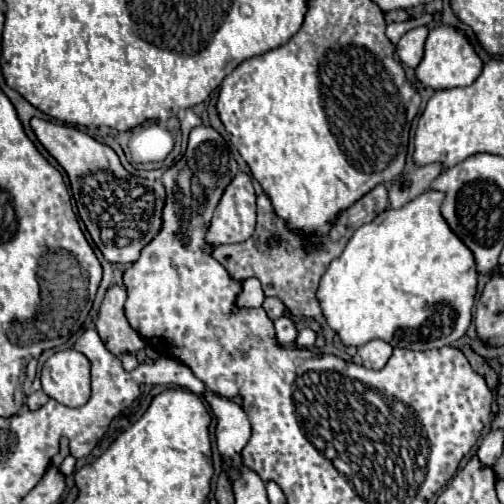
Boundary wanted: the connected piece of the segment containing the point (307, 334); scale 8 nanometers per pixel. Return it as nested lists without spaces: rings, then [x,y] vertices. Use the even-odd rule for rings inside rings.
[[[303,328],[301,332],[299,332],[299,336],[297,336],[297,340],[295,340],[295,344],[299,344],[299,346],[305,346],[305,348],[309,348],[309,346],[315,346],[315,342],[317,342],[317,332],[313,330],[313,328]]]

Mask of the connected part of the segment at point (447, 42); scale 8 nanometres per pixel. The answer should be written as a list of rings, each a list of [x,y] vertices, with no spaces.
[[[435,26],[425,42],[425,56],[421,60],[421,64],[415,68],[417,78],[435,88],[455,88],[455,86],[469,86],[471,82],[475,82],[475,78],[481,74],[483,62],[479,58],[479,54],[475,52],[475,46],[469,42],[469,38],[465,36],[463,30],[459,30],[457,26]]]

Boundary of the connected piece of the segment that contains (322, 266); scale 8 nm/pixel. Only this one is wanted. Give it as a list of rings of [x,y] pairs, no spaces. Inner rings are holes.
[[[379,184],[371,192],[367,192],[355,206],[351,206],[349,210],[345,210],[341,214],[341,218],[337,220],[337,224],[333,226],[333,230],[329,232],[327,238],[315,238],[315,242],[323,242],[321,250],[313,250],[313,252],[307,254],[305,248],[303,248],[303,242],[293,232],[287,230],[285,222],[275,214],[269,198],[265,194],[261,194],[257,198],[257,228],[255,228],[255,234],[249,240],[239,242],[239,244],[217,246],[213,256],[219,262],[223,262],[223,266],[227,266],[227,270],[233,278],[239,278],[239,280],[245,280],[249,276],[259,278],[261,284],[263,284],[265,296],[281,298],[281,302],[285,304],[285,308],[293,316],[317,318],[317,316],[321,316],[321,306],[319,306],[319,300],[317,300],[319,278],[325,274],[331,260],[335,260],[343,252],[343,248],[351,240],[353,232],[361,224],[365,224],[367,220],[371,222],[379,212],[383,212],[387,208],[389,208],[389,194],[387,194],[387,188],[383,184]]]

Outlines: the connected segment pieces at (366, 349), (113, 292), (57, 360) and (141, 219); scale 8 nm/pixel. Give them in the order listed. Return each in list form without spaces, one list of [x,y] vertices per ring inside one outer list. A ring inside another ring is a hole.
[[[371,340],[363,346],[357,348],[355,356],[353,356],[353,362],[359,364],[359,366],[365,366],[365,368],[373,368],[373,370],[379,370],[385,366],[387,358],[391,356],[391,346],[383,340]]]
[[[109,286],[97,318],[97,332],[105,342],[107,350],[115,356],[121,356],[127,352],[137,354],[139,350],[145,348],[145,340],[135,330],[131,330],[123,314],[125,298],[127,298],[127,292],[121,286]]]
[[[77,350],[55,352],[41,370],[43,392],[59,404],[77,408],[91,396],[89,360]]]
[[[31,118],[31,128],[43,148],[67,172],[77,212],[105,260],[111,264],[133,264],[139,258],[141,248],[159,232],[165,202],[163,184],[147,178],[133,178],[123,168],[113,148],[97,142],[75,126]]]

